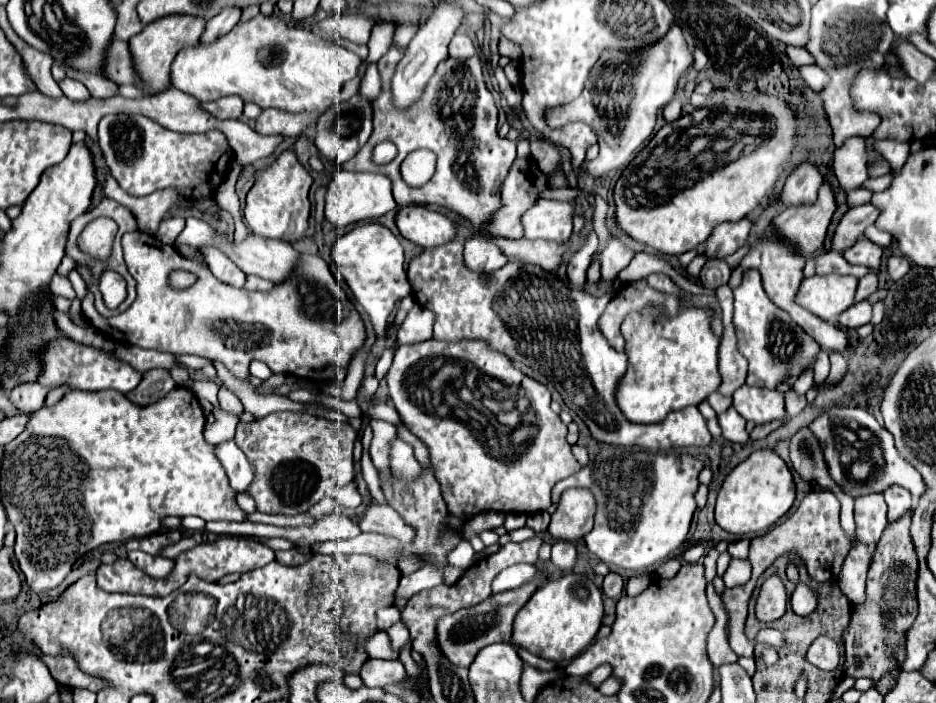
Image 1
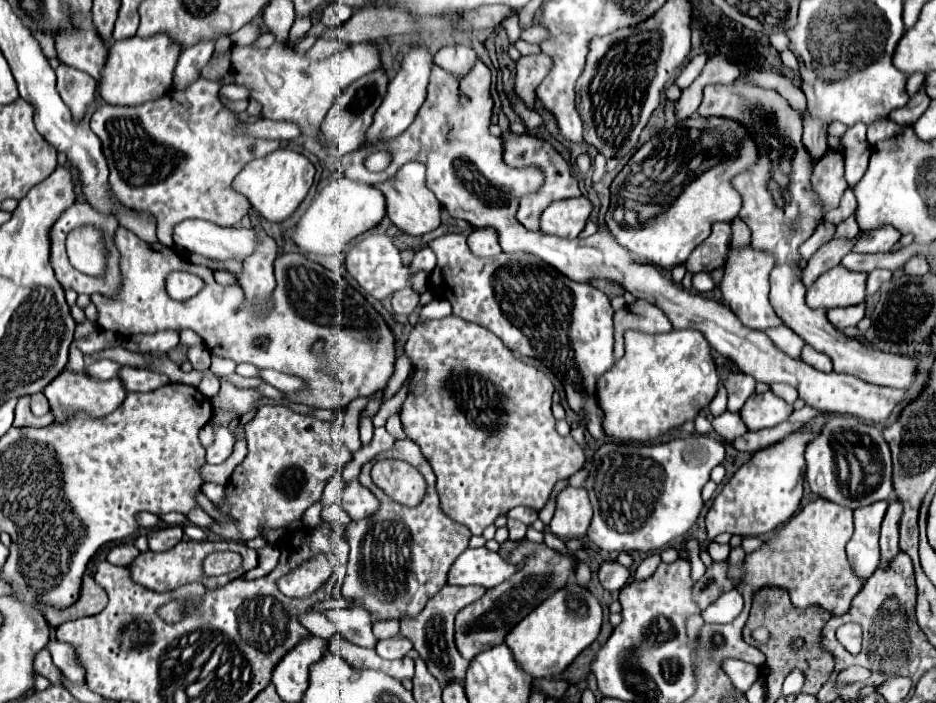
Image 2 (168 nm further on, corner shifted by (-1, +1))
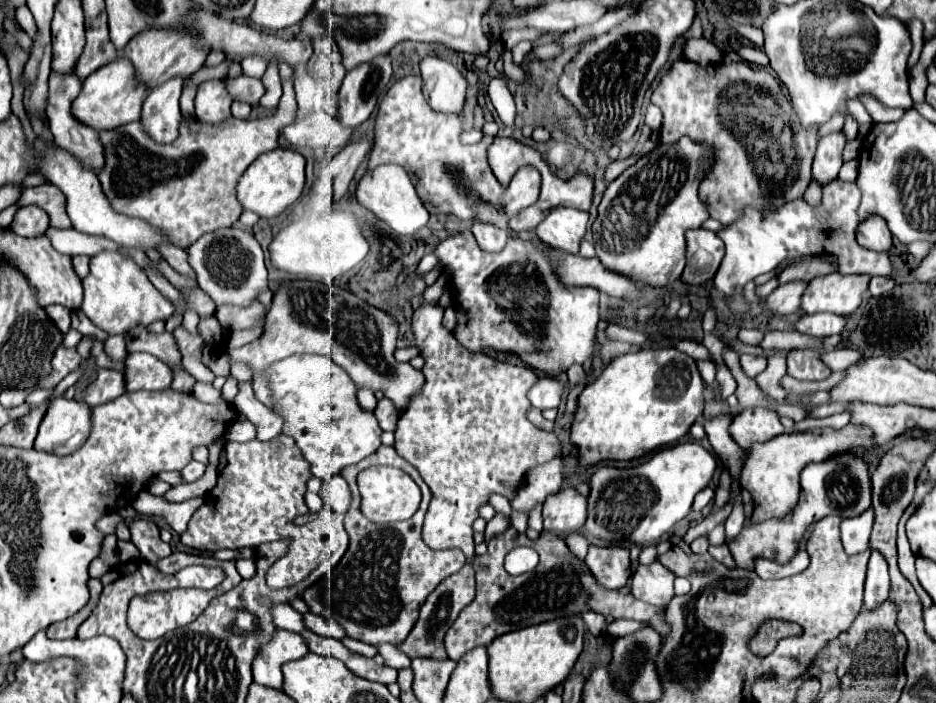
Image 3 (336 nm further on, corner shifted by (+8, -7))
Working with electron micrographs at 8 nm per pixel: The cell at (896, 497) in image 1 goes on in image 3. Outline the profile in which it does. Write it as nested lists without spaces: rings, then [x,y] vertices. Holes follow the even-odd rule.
[[[871,549],[871,559],[867,567],[867,581],[865,581],[865,607],[875,609],[881,605],[889,595],[889,571],[885,557],[879,551]]]

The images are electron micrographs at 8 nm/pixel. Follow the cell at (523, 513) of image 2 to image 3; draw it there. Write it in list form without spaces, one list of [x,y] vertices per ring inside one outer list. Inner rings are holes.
[[[553,459],[551,463],[545,463],[537,467],[533,473],[529,473],[521,485],[521,491],[517,499],[511,503],[513,509],[531,513],[533,507],[543,505],[549,495],[559,493],[561,489],[561,459]]]

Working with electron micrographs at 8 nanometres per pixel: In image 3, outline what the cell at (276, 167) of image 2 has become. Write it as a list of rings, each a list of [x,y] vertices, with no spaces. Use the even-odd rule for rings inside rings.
[[[275,149],[263,153],[239,179],[235,193],[243,209],[257,213],[261,219],[271,219],[281,215],[289,205],[293,205],[305,187],[305,159],[291,149]]]

